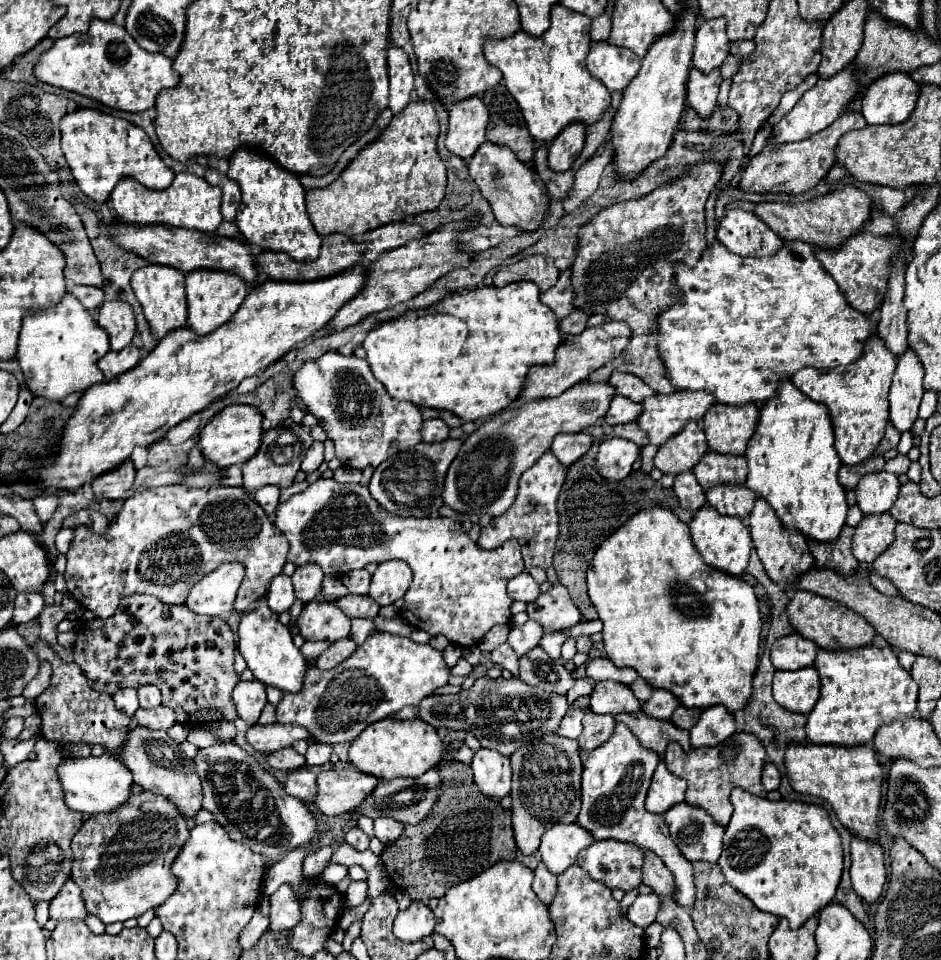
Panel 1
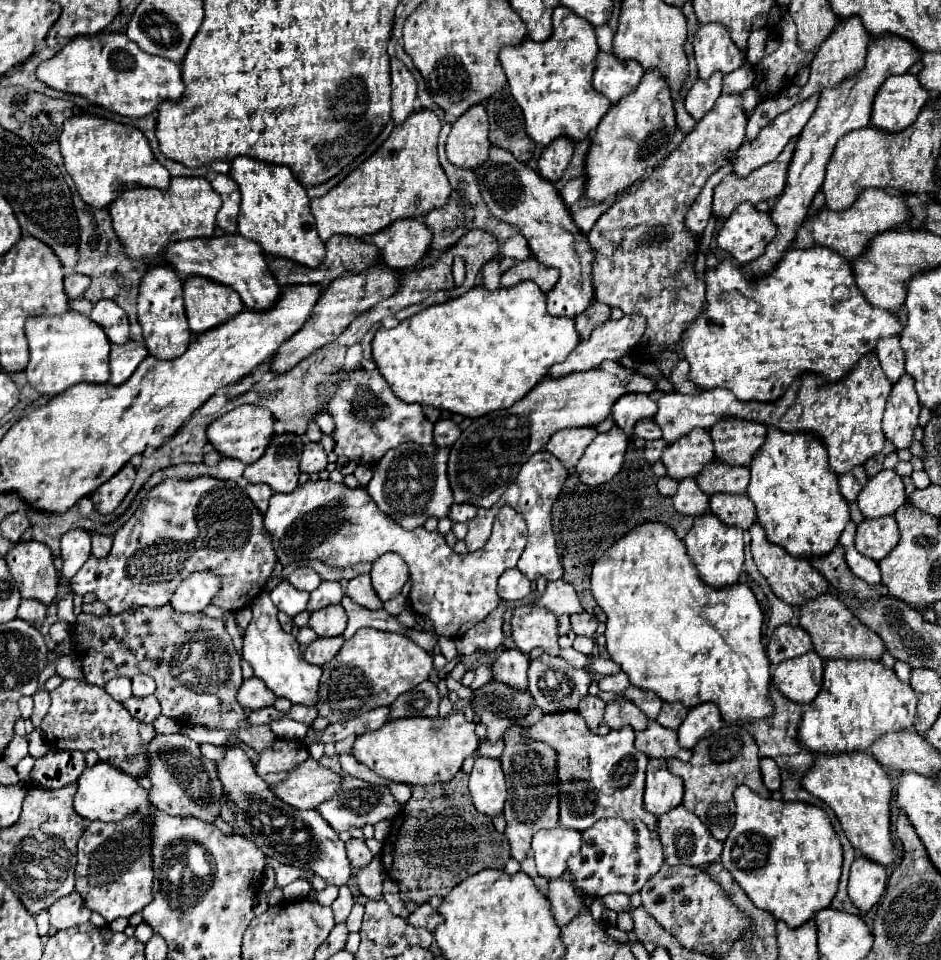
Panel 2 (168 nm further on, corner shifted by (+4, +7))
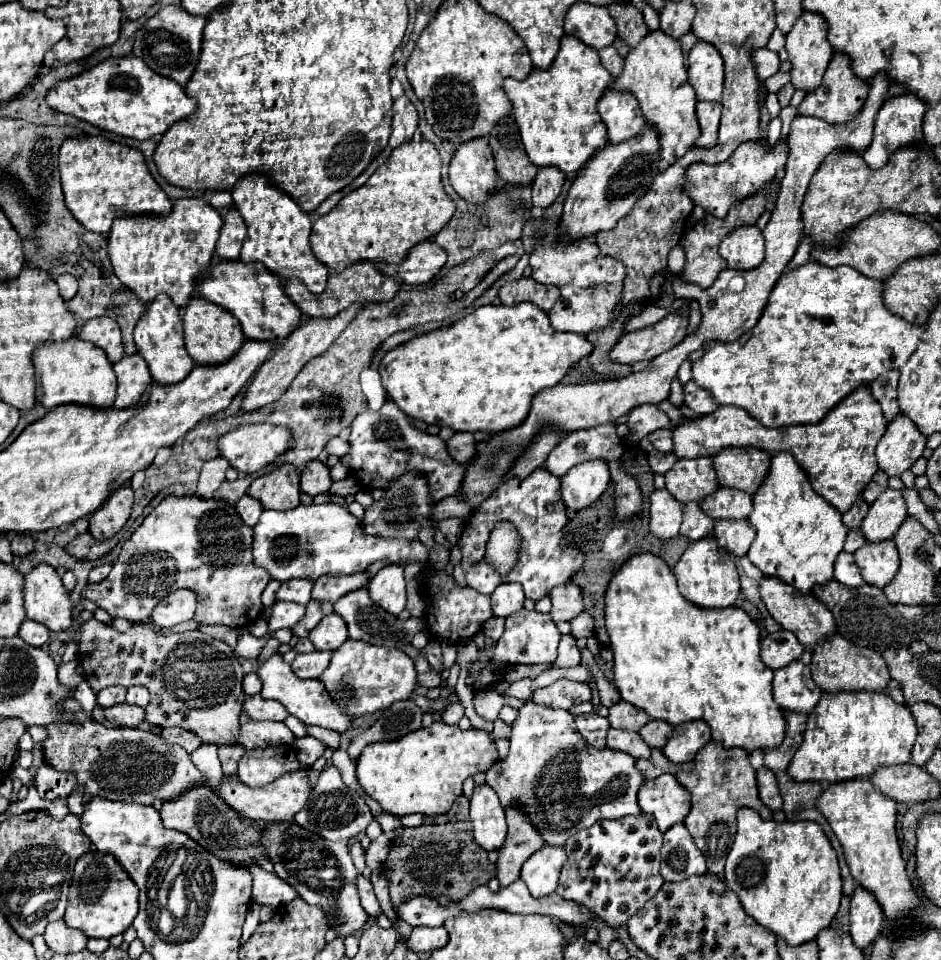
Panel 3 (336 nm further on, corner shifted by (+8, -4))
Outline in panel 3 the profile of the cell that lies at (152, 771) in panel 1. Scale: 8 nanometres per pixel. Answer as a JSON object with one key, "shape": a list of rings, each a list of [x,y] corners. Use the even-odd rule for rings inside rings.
{"shape":[[[206,784],[192,786],[186,792],[182,792],[178,798],[162,802],[160,816],[162,816],[162,822],[164,822],[166,828],[180,830],[180,832],[188,834],[202,848],[214,852],[214,856],[220,858],[220,860],[228,860],[228,862],[236,862],[236,864],[246,864],[244,862],[246,856],[250,856],[254,860],[254,850],[248,846],[248,842],[252,842],[256,846],[256,842],[260,842],[258,836],[260,836],[262,828],[258,824],[252,824],[250,828],[244,828],[240,824],[236,812],[226,802],[222,802],[212,792],[212,788],[208,788]],[[242,848],[246,848],[248,852],[244,854]]]}

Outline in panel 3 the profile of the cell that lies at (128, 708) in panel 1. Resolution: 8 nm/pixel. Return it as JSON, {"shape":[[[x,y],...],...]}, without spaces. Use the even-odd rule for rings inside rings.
{"shape":[[[110,686],[110,688],[104,688],[96,694],[98,698],[98,704],[102,708],[110,708],[114,704],[122,704],[124,698],[126,698],[126,688],[124,686]]]}

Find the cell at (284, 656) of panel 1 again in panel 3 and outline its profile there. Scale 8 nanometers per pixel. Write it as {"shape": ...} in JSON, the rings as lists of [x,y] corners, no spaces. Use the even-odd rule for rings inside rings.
{"shape":[[[274,652],[268,660],[252,660],[252,664],[256,666],[256,674],[262,680],[262,698],[270,698],[270,700],[278,700],[280,704],[286,706],[286,710],[296,716],[298,720],[302,720],[304,724],[316,724],[316,726],[324,726],[324,728],[332,728],[336,732],[346,732],[352,718],[348,718],[328,696],[324,684],[320,680],[300,680],[290,664],[284,660],[284,656],[280,652]]]}

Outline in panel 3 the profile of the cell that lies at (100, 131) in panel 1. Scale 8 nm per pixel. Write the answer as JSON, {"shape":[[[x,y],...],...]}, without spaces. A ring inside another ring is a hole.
{"shape":[[[88,136],[84,140],[78,140],[78,138],[64,140],[64,144],[60,146],[60,178],[62,178],[62,190],[64,190],[68,210],[74,214],[78,222],[82,222],[88,230],[98,234],[108,234],[112,220],[116,216],[168,214],[172,210],[170,198],[162,192],[162,188],[156,184],[156,180],[148,172],[142,152],[130,146],[122,146],[118,142],[110,142],[108,138],[102,138],[102,136]]]}

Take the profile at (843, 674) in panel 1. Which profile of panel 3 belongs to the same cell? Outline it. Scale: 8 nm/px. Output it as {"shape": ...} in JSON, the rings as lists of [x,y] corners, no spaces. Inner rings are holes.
{"shape":[[[824,692],[806,722],[806,732],[796,756],[788,766],[788,774],[794,780],[816,782],[842,782],[852,778],[868,778],[882,764],[904,764],[910,758],[914,738],[918,734],[916,720],[904,704],[894,702],[886,692]]]}

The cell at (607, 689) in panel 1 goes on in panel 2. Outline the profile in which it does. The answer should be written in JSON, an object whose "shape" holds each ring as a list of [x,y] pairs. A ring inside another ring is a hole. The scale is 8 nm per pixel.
{"shape":[[[626,699],[608,703],[606,713],[604,713],[604,721],[608,723],[610,729],[622,729],[628,725],[634,731],[644,731],[648,725],[648,719],[644,717],[644,713],[640,713],[640,709],[636,709],[636,705],[632,705]]]}

